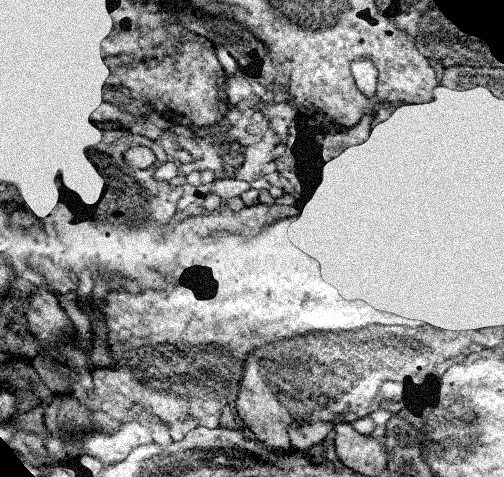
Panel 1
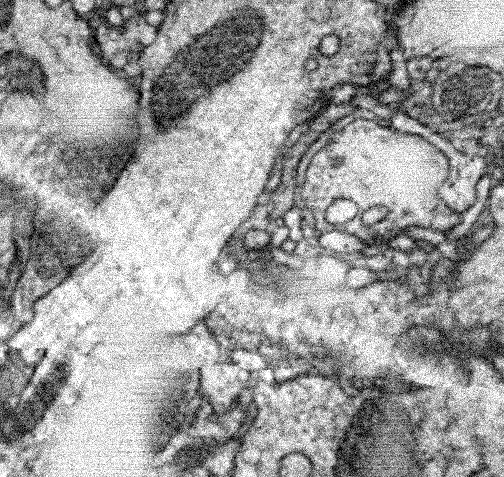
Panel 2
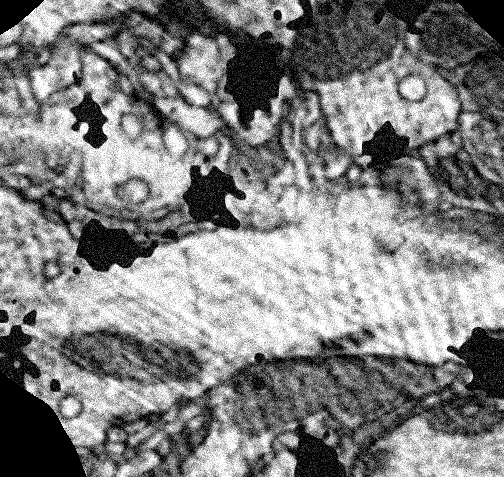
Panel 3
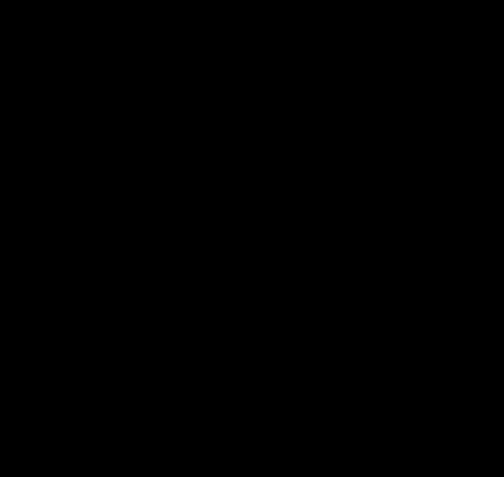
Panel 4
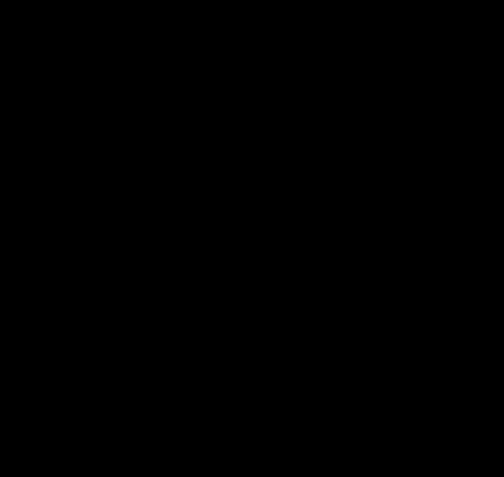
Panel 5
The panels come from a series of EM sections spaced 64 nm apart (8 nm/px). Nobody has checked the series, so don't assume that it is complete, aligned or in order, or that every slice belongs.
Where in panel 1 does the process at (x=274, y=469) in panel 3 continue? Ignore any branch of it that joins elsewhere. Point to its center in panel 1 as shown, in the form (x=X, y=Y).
(x=362, y=454)

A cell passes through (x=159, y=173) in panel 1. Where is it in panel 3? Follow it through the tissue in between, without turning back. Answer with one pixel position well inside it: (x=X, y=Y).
(x=177, y=142)

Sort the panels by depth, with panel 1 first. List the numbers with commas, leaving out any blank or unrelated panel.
1, 2, 3

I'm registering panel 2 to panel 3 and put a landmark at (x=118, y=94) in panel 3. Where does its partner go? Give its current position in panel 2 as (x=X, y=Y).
(x=409, y=220)

